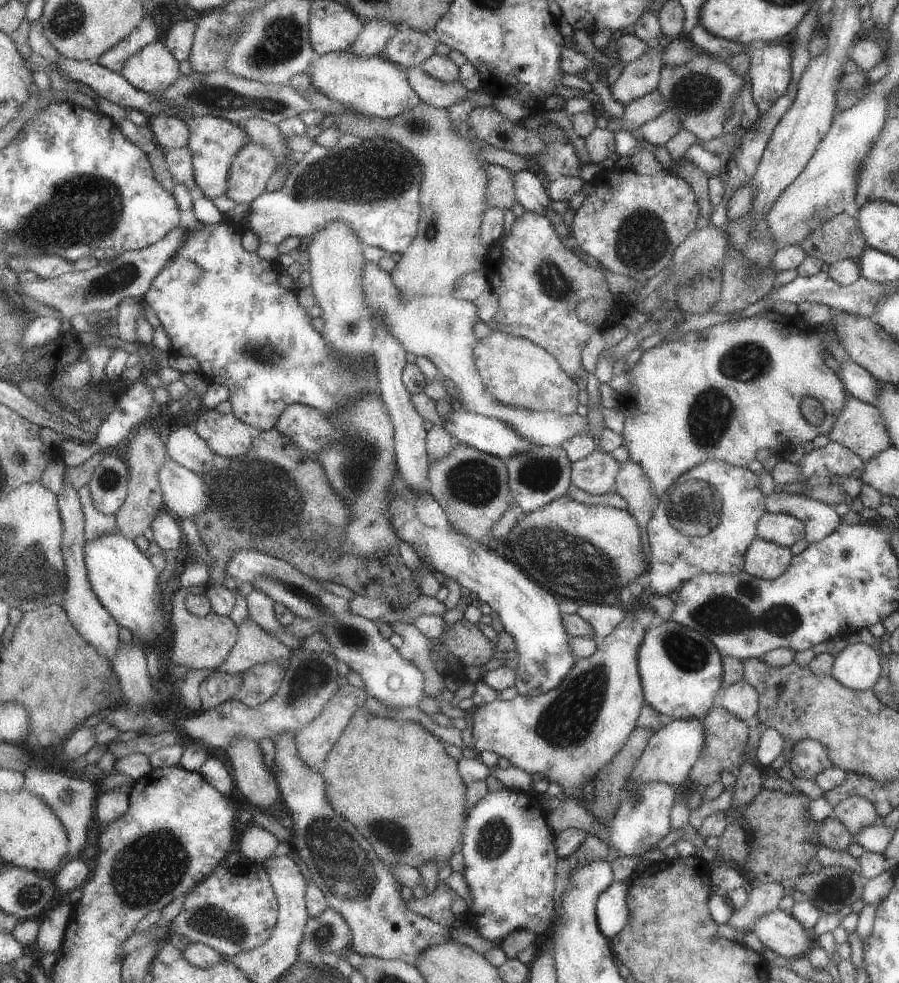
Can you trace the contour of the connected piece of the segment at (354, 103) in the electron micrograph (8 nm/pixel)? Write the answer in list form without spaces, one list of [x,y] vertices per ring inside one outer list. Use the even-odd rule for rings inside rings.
[[[341,50],[323,56],[317,55],[308,74],[311,76],[312,86],[321,94],[327,94],[337,102],[343,102],[347,108],[357,110],[359,114],[379,119],[397,118],[399,114],[413,110],[425,100],[419,97],[410,84],[406,69],[383,58],[380,54],[357,58],[349,50]]]

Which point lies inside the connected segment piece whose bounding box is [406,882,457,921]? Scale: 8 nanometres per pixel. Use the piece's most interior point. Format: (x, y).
(434, 906)

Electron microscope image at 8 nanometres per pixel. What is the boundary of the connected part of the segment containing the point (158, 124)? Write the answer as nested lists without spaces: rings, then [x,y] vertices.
[[[167,114],[147,117],[159,146],[164,149],[187,147],[191,140],[191,130],[183,118]]]

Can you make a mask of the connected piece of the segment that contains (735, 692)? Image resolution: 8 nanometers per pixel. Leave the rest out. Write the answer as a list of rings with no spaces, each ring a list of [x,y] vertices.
[[[742,680],[729,684],[723,690],[723,698],[719,700],[719,705],[728,714],[743,720],[749,727],[753,727],[758,721],[755,719],[757,713],[758,695],[753,686]]]

